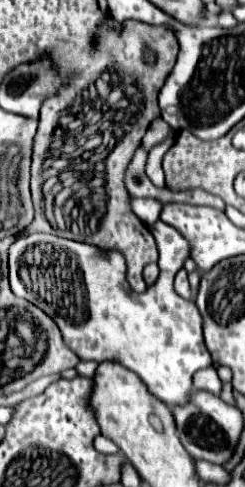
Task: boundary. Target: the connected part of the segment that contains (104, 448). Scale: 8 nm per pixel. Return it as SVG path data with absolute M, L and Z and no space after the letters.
M97 435L95 437L95 449L99 453L103 453L103 455L115 455L115 453L119 453L119 447L111 439L107 439L103 435Z

